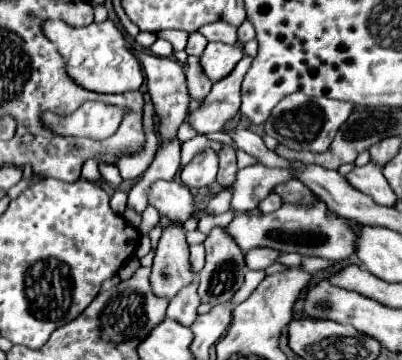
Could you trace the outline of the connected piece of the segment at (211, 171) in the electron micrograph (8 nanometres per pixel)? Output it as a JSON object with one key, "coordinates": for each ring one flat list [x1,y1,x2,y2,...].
{"coordinates":[[206,148,182,168,180,176,188,188,202,188,210,186,216,180,216,172,218,172,218,154]]}

